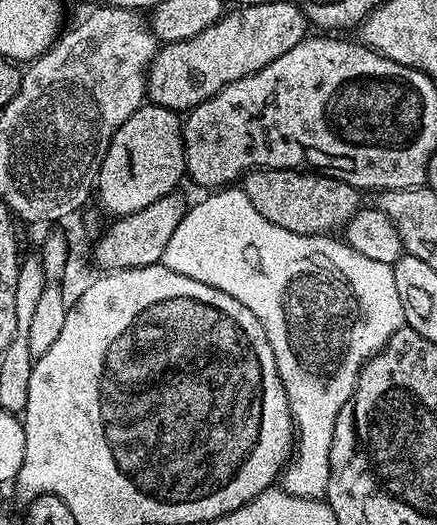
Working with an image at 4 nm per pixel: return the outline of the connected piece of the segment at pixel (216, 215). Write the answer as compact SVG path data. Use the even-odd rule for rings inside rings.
M218 188L207 193L203 202L198 202L194 207L187 209L182 215L180 224L176 224L176 232L172 232L172 240L168 240L168 248L164 248L164 256L161 265L167 266L172 272L180 272L180 276L188 276L192 280L200 280L200 284L208 284L212 288L218 288L220 292L226 292L232 296L232 300L240 300L252 316L260 320L260 324L266 333L266 339L270 342L272 352L276 356L276 372L282 381L282 387L288 400L290 419L294 421L296 431L296 445L292 451L292 457L286 463L281 475L281 489L297 498L321 499L328 488L328 476L330 475L330 449L332 448L332 432L336 424L336 416L340 416L340 408L348 402L352 392L358 383L358 374L367 360L378 354L388 344L388 340L400 329L406 321L404 308L400 308L400 292L396 292L396 278L393 266L380 264L380 260L372 260L369 256L360 256L356 248L346 245L345 241L337 237L324 234L297 234L288 232L288 228L279 228L272 224L272 220L264 220L256 208L252 208L252 200L240 188Z

